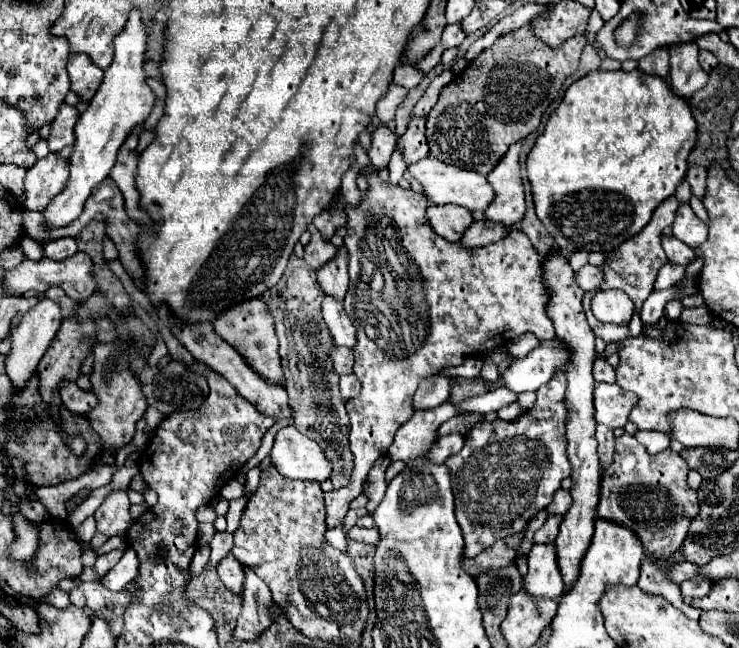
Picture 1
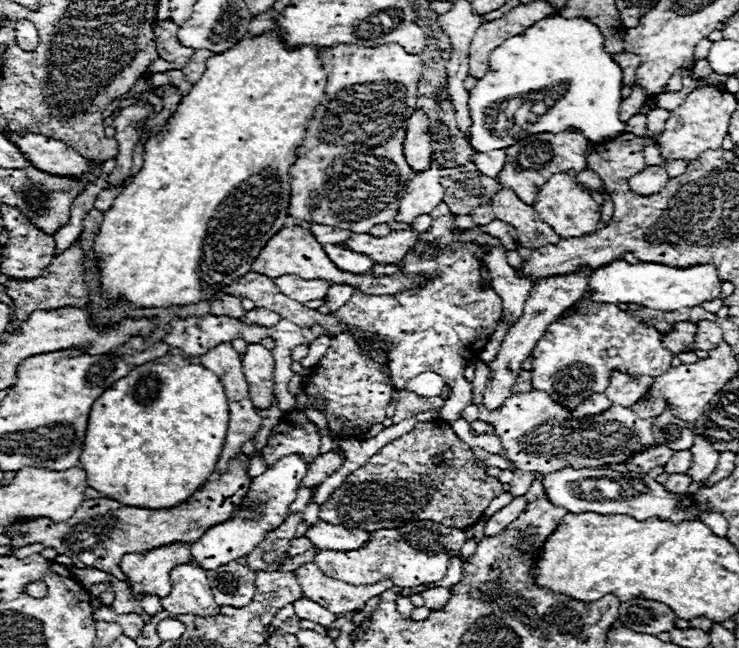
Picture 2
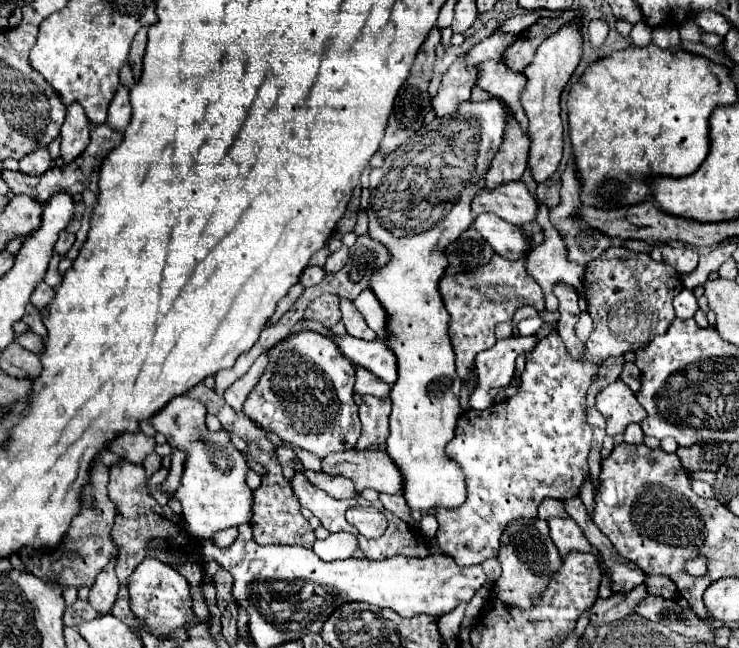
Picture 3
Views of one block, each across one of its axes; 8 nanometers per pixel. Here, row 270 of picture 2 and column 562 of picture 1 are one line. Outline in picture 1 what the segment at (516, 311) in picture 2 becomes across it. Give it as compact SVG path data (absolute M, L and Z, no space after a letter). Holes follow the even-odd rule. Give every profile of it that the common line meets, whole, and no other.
M558 490L556 494L554 494L554 500L546 506L546 512L548 514L566 514L566 510L570 508L570 502L572 502L572 496L570 496L570 492L566 492L566 490Z

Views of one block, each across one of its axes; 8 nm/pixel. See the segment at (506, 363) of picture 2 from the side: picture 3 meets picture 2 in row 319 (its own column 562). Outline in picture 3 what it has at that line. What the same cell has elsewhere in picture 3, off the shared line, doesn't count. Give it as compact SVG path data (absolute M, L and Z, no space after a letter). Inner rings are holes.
M550 518L550 538L554 546L558 548L560 556L566 556L574 550L578 552L592 552L590 542L586 542L586 536L582 534L582 528L572 520L572 518Z

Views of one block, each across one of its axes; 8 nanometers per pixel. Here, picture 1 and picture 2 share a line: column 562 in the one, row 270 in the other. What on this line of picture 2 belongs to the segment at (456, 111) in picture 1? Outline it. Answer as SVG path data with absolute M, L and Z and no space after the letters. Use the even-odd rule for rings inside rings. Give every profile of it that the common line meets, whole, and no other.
M74 242L72 248L62 252L60 256L54 256L50 266L40 274L40 278L34 280L10 280L4 284L4 292L14 302L14 318L26 320L34 310L52 310L52 308L66 308L66 306L84 306L88 304L88 292L84 286L84 266L82 266L84 252L80 250L78 242Z

